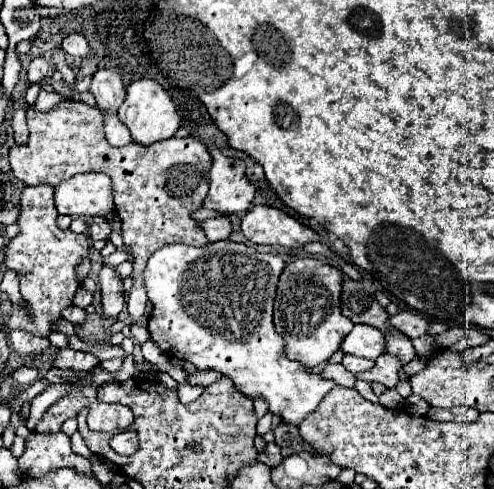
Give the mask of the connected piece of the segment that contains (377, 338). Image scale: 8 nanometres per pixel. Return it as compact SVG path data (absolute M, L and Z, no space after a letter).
M355 325L353 331L343 339L341 349L351 355L377 359L385 351L385 337L371 325Z

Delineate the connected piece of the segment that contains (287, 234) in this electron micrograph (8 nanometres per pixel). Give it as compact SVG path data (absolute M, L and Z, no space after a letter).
M255 205L251 211L247 211L241 223L241 231L251 243L283 245L291 249L309 241L317 241L315 231L303 227L287 213L267 205Z

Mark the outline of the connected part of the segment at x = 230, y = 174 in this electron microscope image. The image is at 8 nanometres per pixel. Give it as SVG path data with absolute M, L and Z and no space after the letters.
M211 149L213 165L209 171L211 187L203 199L203 207L221 213L239 213L251 207L255 187L245 177L245 163L241 159L225 157L219 149Z

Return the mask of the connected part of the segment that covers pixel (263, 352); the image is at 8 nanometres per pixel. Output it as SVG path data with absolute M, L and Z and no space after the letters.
M233 241L207 243L205 247L163 245L149 257L143 273L143 285L153 303L147 329L151 339L169 357L191 361L199 369L215 369L231 377L243 395L265 397L271 413L281 415L285 423L299 425L337 383L323 379L321 373L309 373L303 363L289 361L285 355L285 341L273 327L273 297L283 267L285 261L279 255L259 253L249 245Z

